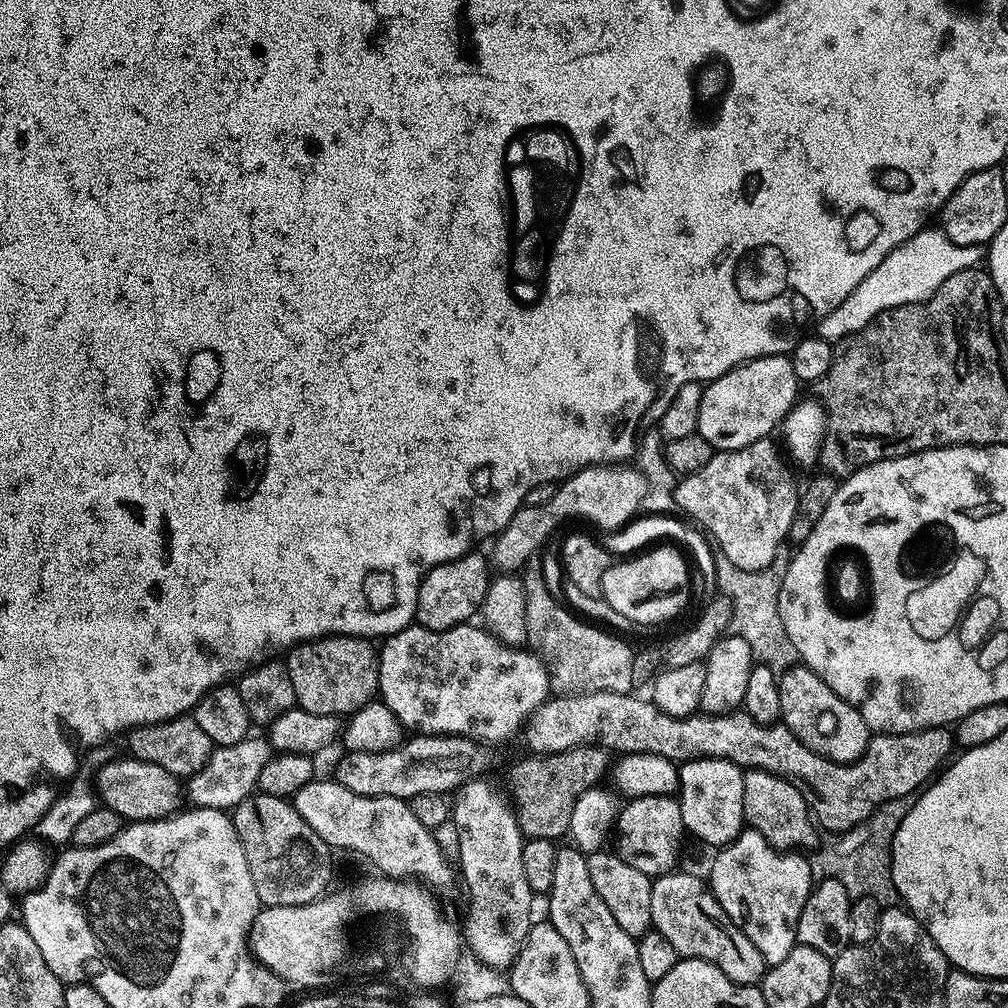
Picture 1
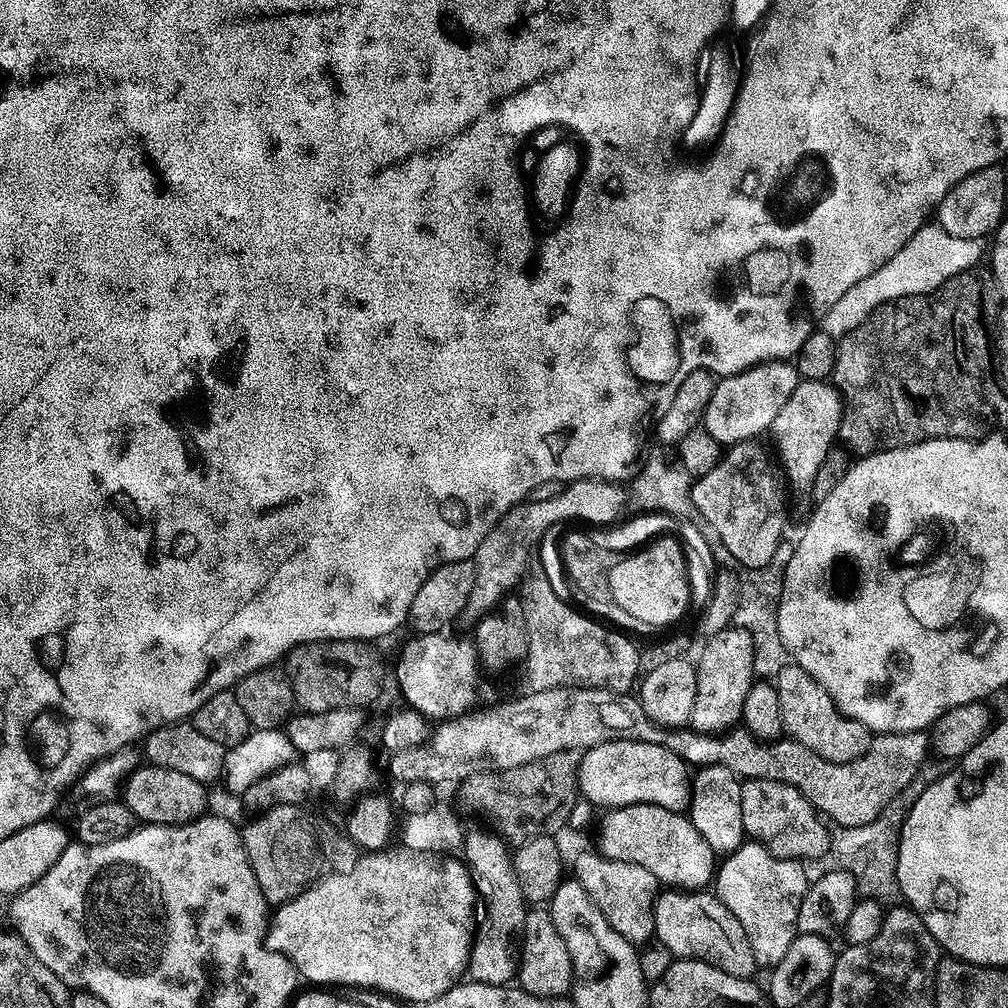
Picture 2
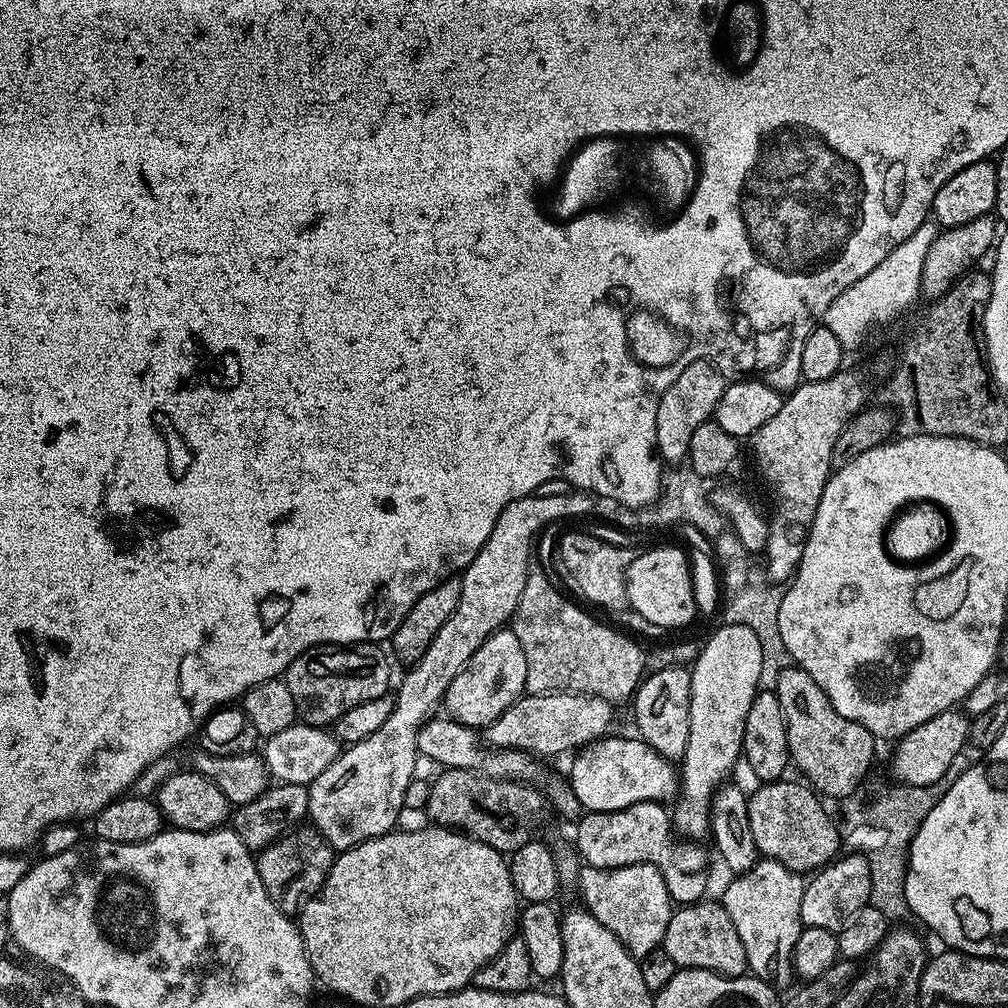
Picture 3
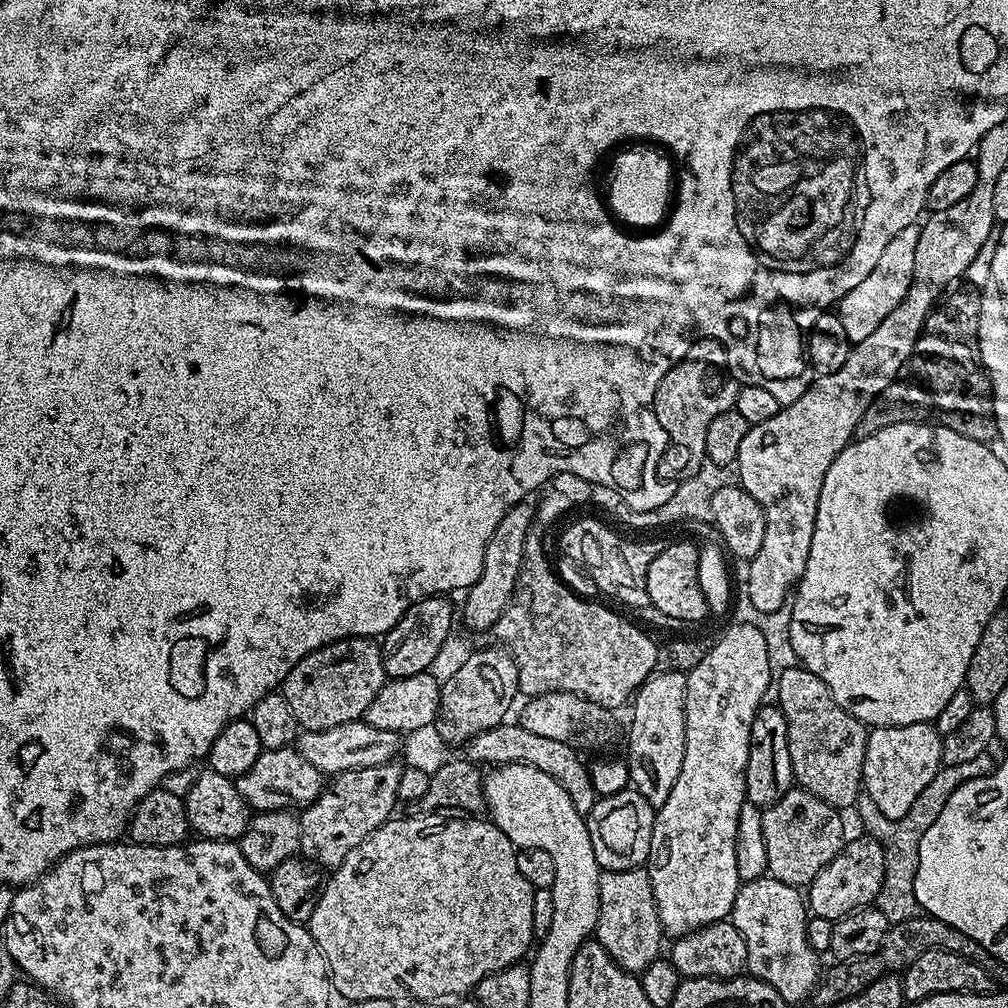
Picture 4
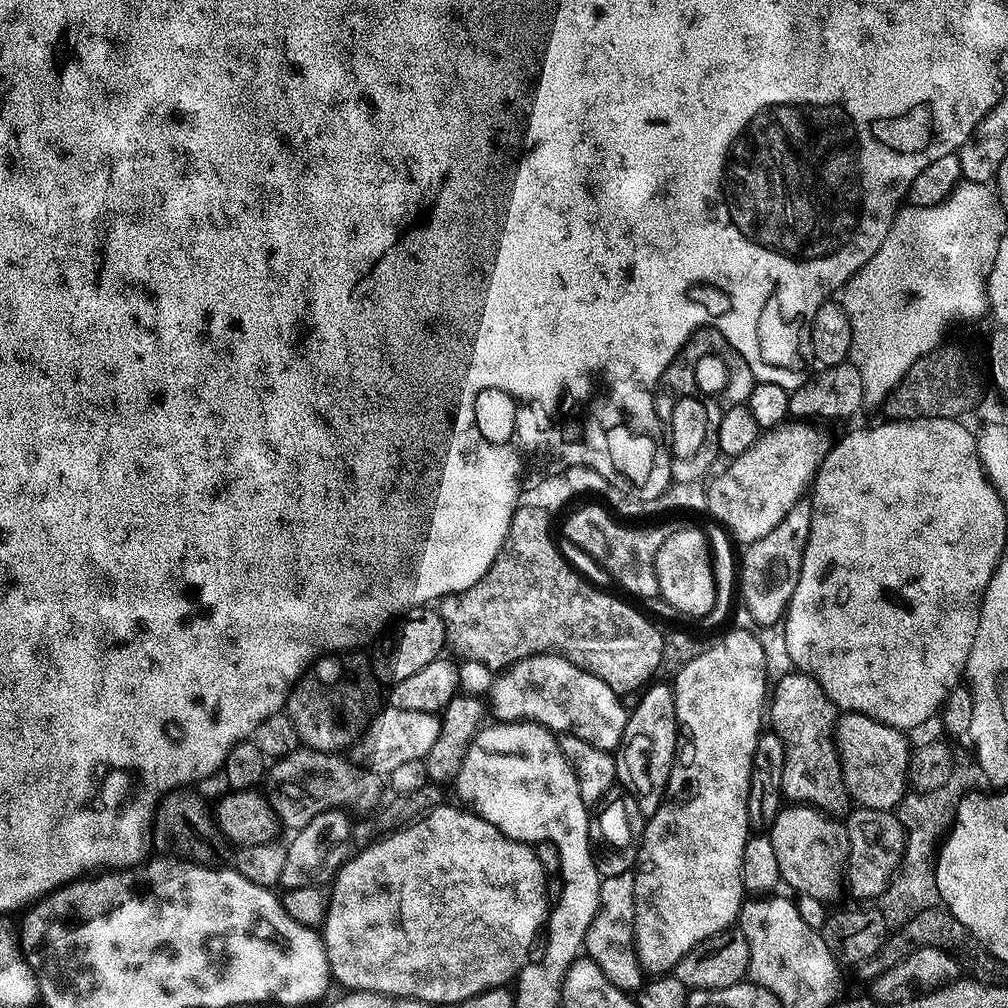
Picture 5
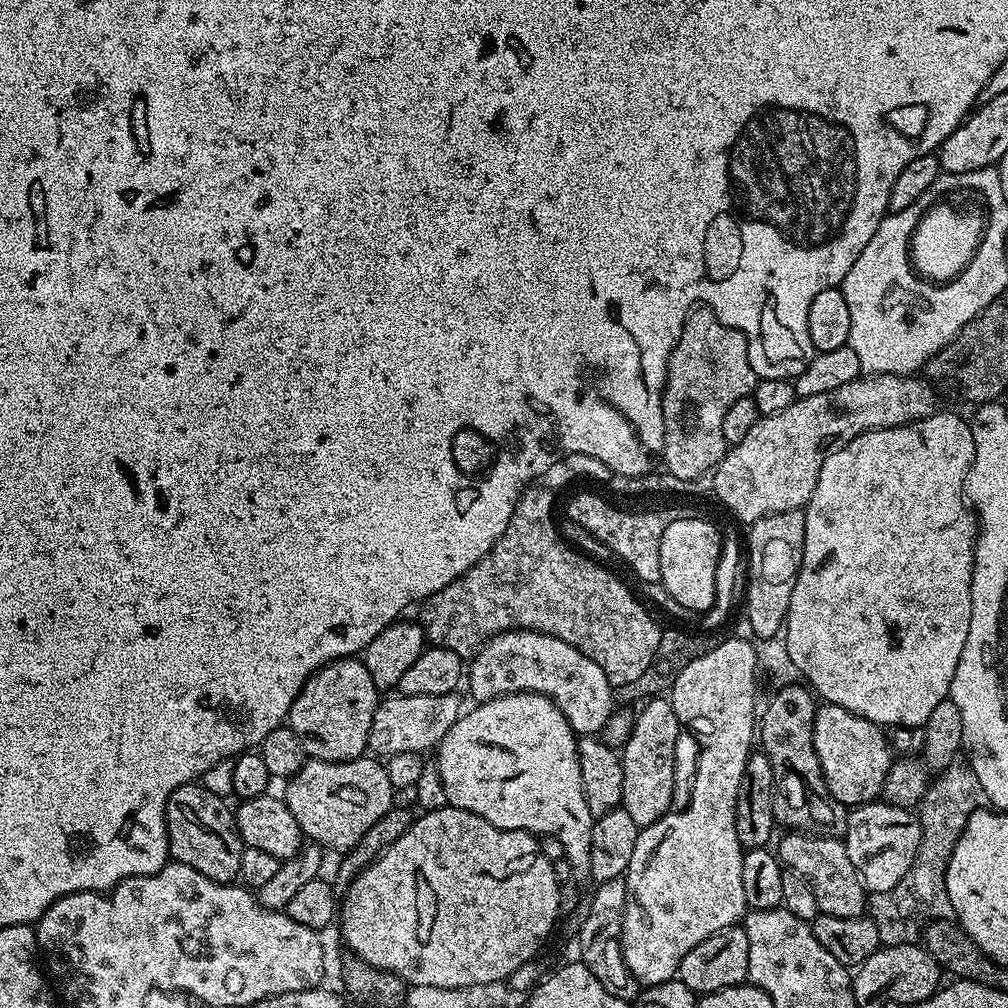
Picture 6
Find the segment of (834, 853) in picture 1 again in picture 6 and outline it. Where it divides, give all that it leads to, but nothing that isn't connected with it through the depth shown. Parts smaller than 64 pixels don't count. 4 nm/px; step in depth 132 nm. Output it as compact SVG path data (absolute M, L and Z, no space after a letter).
M953 762L929 783L928 792L918 805L922 838L910 870L906 870L894 890L873 892L866 900L866 912L878 926L881 945L911 944L931 920L956 920L946 890L946 870L970 814L979 810L985 800L982 782L978 782L978 774L967 762Z

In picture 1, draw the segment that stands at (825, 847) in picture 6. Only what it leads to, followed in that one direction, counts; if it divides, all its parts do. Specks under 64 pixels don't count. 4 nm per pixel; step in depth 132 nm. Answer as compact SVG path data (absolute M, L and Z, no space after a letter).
M759 770L745 771L742 810L745 825L751 831L762 834L762 838L766 838L770 846L781 850L808 850L804 848L812 848L816 844L818 828L808 810L808 803L794 786L790 786L790 782L774 774Z

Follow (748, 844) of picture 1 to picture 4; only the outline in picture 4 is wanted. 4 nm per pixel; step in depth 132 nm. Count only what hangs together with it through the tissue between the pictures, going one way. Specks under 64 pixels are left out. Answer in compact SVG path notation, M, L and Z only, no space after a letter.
M770 875L759 876L757 880L745 880L740 885L738 894L734 898L732 925L744 936L746 954L748 955L747 971L753 977L766 982L790 1006L796 1006L809 999L816 988L816 982L822 975L822 964L819 964L818 954L806 942L806 926L808 925L809 911L801 889L795 884L778 882Z

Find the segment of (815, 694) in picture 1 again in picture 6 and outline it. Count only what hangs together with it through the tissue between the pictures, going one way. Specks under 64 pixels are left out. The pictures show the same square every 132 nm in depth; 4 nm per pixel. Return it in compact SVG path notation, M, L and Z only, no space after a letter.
M803 683L788 684L771 694L772 701L765 708L763 705L758 732L761 737L764 735L762 751L770 758L774 769L774 810L777 821L785 824L788 830L803 830L809 834L819 830L837 838L843 837L848 828L849 809L826 795L818 771L818 754L812 745L812 718L818 707L817 697Z

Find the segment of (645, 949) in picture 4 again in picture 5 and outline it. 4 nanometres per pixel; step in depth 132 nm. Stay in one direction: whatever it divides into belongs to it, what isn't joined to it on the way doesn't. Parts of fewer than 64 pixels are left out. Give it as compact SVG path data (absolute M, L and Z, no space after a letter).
M632 872L605 876L601 879L598 914L594 914L594 922L590 922L590 930L586 930L584 952L587 959L593 960L598 970L602 970L602 974L606 974L610 982L614 982L616 988L635 994L644 985L646 973L641 968L636 953L636 903Z

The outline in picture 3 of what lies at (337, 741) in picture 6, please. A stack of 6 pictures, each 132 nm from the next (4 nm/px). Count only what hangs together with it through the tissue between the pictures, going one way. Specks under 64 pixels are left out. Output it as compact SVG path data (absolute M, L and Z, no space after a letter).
M372 642L355 646L321 644L294 658L282 679L290 694L294 694L297 717L305 724L332 726L346 710L354 710L354 706L362 706L362 702L370 702L370 698L389 695L392 668L388 665L389 653L380 648L383 647Z

